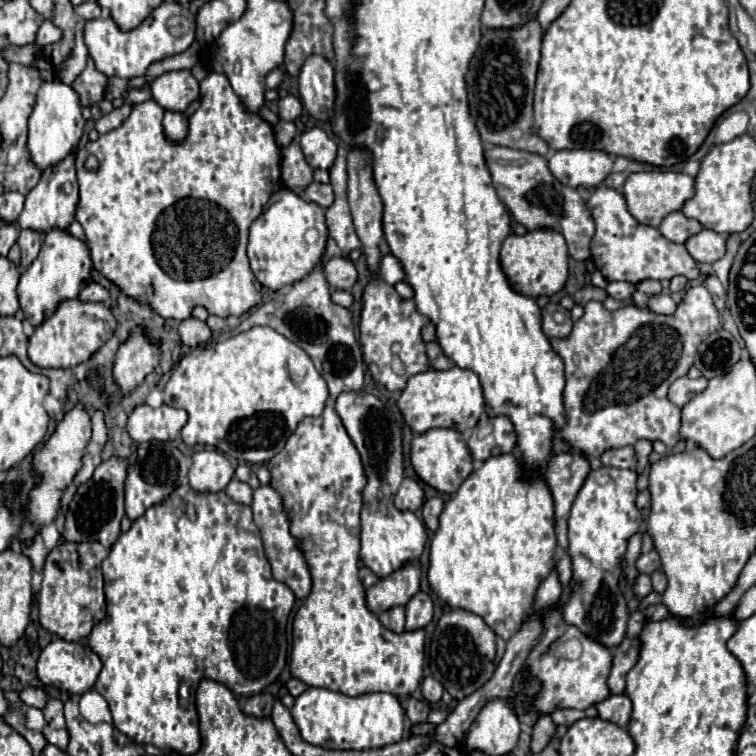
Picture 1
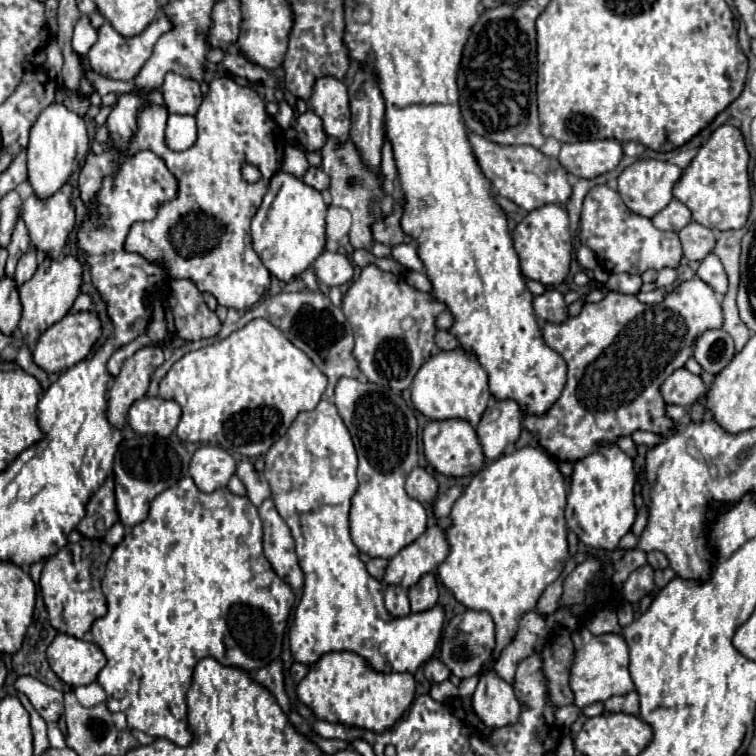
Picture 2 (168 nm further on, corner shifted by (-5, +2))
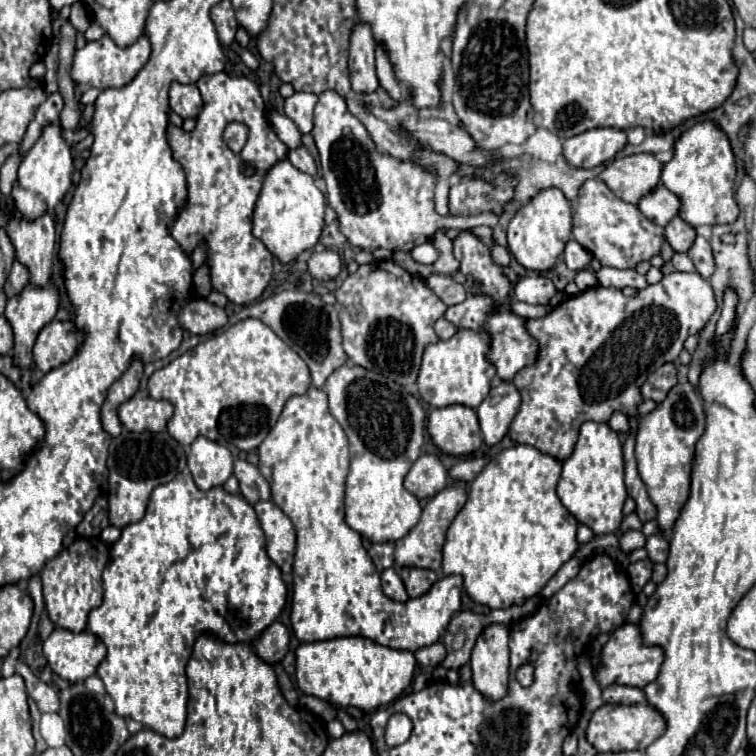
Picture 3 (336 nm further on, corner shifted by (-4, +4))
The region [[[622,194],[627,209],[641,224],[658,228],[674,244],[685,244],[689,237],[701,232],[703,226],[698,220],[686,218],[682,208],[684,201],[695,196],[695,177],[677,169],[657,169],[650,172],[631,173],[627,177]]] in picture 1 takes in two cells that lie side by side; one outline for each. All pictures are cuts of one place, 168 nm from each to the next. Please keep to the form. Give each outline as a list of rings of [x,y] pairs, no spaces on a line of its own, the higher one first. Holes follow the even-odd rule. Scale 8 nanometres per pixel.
[[[657,169],[650,172],[631,173],[627,177],[622,194],[627,209],[641,224],[658,228],[672,212],[682,211],[684,201],[695,196],[695,177],[677,169]]]
[[[683,211],[672,212],[667,215],[658,229],[667,240],[674,244],[683,245],[689,240],[689,237],[704,230],[698,220],[686,218]]]

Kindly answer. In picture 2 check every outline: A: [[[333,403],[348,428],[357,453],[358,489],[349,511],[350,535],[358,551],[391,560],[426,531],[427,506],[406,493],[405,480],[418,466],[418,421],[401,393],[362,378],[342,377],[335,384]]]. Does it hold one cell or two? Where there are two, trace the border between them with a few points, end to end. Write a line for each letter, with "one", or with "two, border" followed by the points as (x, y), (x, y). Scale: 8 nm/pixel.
A: one

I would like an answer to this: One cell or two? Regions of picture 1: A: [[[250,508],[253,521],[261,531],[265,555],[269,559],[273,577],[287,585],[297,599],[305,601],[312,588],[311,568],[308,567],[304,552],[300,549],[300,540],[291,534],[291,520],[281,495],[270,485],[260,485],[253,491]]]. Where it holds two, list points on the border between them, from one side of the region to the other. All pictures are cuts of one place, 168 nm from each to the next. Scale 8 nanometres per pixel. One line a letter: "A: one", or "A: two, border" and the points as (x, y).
A: one

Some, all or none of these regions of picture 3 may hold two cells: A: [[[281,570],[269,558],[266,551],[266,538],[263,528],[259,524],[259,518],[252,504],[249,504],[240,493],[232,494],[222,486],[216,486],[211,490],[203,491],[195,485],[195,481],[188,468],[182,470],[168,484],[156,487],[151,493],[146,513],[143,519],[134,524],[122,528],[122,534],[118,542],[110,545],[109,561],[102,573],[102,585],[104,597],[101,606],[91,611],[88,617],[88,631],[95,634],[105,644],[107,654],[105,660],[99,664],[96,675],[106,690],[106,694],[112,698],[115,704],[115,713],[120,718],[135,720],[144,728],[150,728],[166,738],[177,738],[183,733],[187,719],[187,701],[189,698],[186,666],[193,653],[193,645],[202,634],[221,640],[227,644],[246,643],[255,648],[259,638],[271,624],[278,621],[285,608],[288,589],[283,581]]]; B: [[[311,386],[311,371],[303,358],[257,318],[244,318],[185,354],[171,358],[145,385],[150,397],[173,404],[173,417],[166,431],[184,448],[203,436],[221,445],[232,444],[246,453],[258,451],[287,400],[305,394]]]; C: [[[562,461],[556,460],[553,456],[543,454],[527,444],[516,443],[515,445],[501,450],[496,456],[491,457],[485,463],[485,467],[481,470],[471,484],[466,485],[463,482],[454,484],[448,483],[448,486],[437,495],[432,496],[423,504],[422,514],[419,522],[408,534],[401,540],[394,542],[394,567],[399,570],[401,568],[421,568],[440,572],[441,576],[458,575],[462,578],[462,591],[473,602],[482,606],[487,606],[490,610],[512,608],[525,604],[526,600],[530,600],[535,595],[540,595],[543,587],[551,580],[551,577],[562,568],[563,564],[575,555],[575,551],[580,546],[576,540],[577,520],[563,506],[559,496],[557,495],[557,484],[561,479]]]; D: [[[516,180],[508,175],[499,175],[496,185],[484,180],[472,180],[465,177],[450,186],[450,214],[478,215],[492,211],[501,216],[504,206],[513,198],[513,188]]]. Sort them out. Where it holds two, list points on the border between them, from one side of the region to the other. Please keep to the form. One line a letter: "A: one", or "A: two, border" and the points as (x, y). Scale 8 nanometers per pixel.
A: one
B: one
C: two, border (468, 485), (465, 490), (463, 504), (446, 530), (441, 550), (440, 572)
D: one

